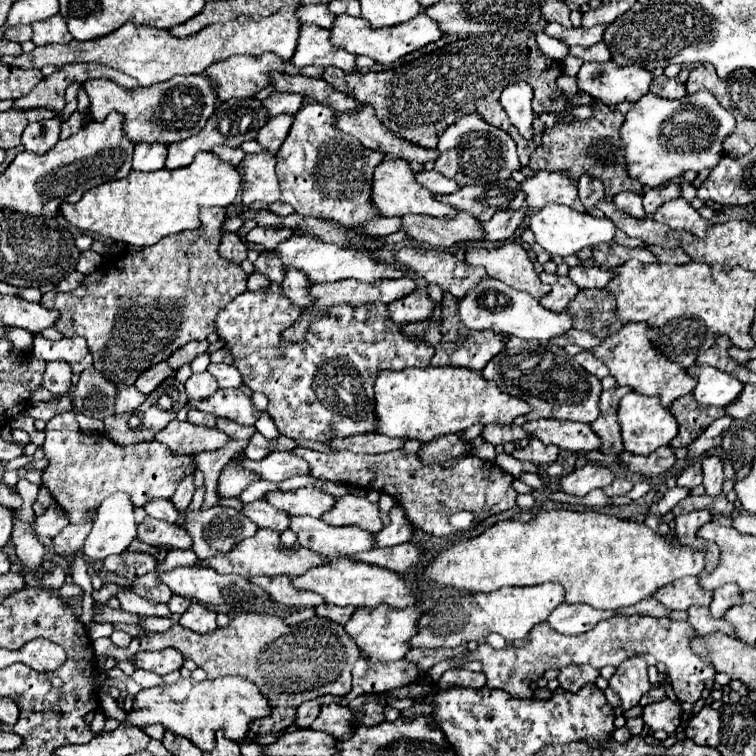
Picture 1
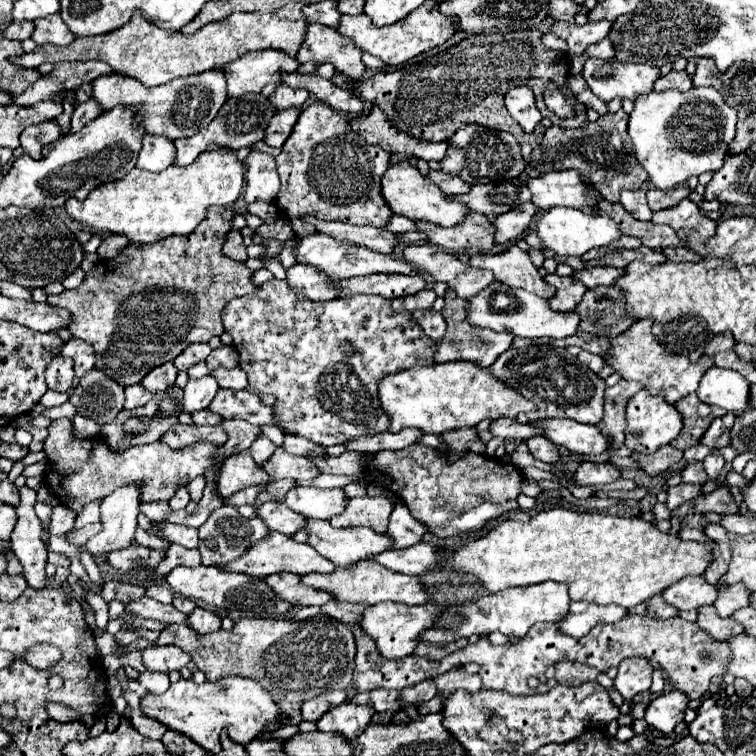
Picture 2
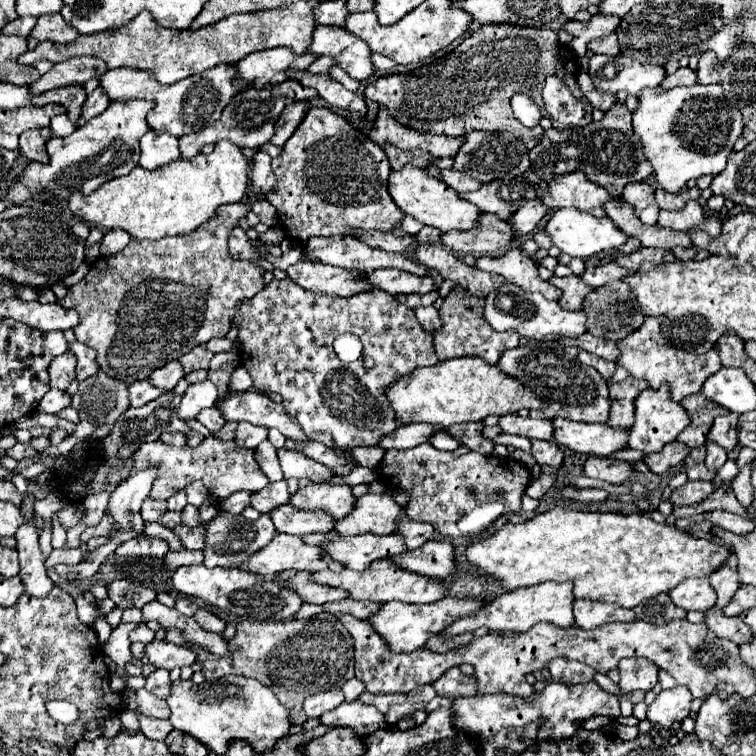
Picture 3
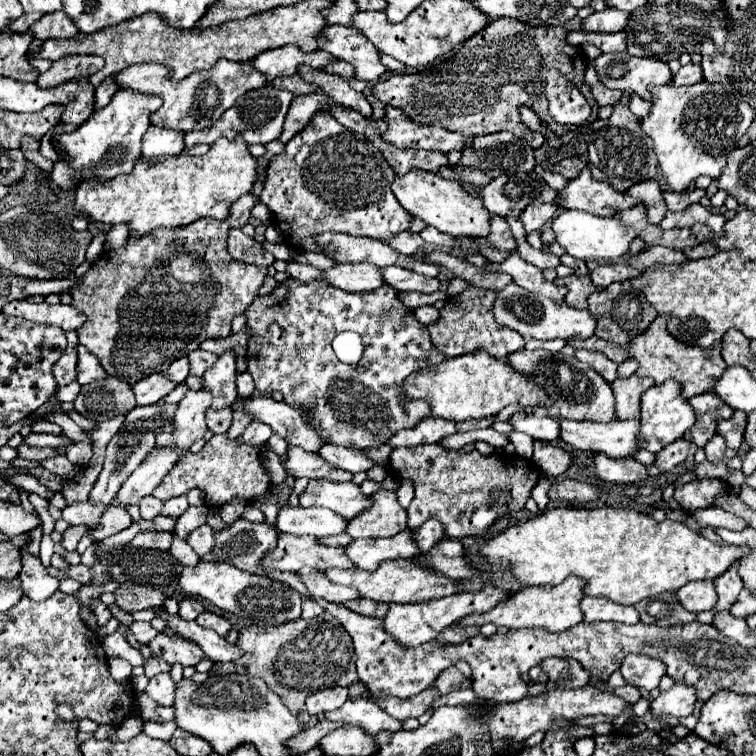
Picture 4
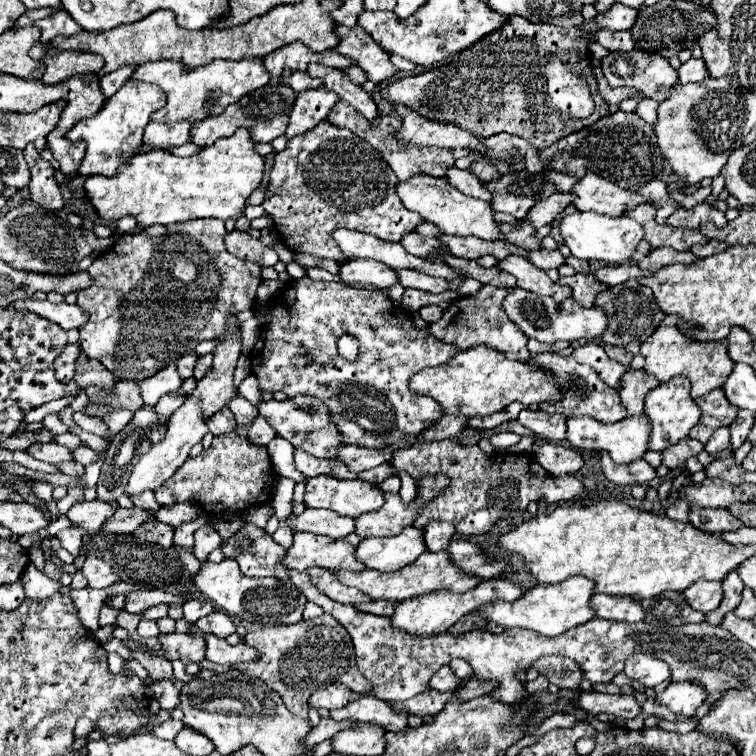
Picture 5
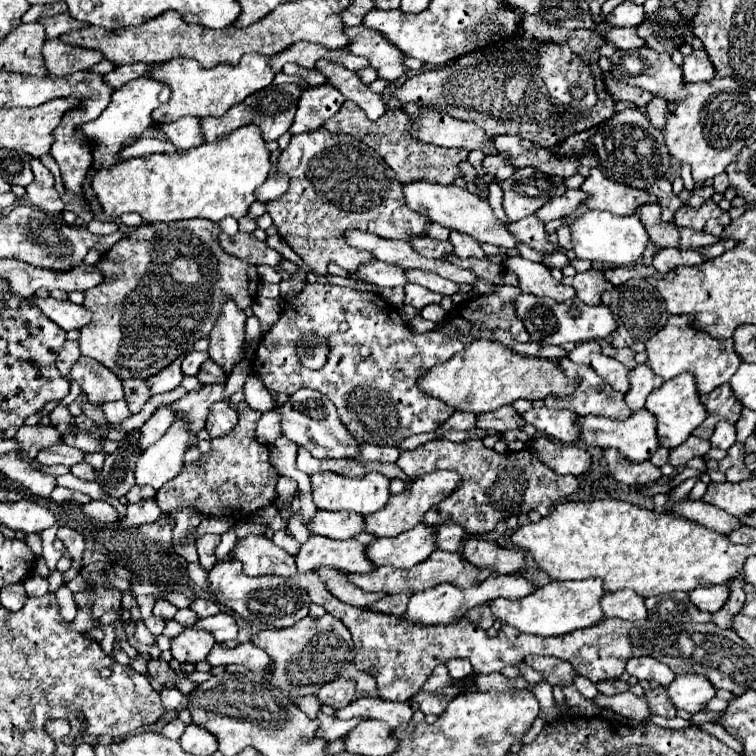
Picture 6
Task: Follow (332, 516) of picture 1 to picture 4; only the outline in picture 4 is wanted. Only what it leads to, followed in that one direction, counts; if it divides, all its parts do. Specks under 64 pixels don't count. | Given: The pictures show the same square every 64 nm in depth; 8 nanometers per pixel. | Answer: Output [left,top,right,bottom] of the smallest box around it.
[346,490,408,538]

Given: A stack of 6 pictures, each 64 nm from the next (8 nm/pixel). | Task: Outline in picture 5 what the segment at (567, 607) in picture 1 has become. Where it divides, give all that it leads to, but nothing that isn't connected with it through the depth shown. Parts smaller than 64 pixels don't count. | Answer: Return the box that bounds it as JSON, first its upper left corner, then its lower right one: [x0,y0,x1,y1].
[592,594,644,622]

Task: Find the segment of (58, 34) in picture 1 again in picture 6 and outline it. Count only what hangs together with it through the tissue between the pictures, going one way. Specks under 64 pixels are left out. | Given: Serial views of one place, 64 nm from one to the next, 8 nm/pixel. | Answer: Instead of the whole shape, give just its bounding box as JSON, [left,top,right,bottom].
[40,12,82,40]

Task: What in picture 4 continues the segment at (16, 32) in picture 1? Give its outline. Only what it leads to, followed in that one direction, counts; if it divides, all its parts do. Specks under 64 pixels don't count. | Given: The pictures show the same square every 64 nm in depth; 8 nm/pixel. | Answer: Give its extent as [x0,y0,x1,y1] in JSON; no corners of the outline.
[8,12,42,32]

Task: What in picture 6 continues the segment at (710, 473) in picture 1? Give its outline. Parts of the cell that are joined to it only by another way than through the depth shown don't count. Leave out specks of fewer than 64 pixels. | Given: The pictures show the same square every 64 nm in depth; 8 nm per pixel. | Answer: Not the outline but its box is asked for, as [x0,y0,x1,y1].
[710,420,736,450]

